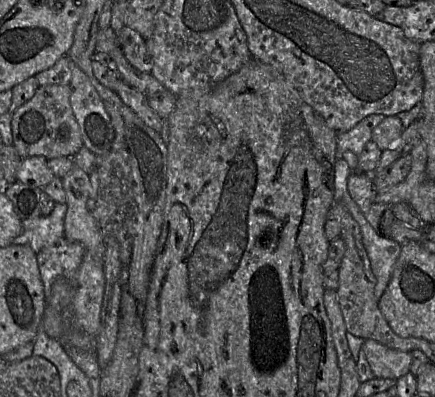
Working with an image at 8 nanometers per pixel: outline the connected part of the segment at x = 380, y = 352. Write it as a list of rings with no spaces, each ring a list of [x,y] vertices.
[[[370,339],[364,340],[362,349],[376,378],[397,380],[410,372],[410,352],[394,350]]]

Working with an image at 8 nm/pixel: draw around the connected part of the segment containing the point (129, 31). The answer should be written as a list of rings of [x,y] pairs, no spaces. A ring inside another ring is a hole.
[[[125,25],[118,33],[118,39],[126,59],[134,68],[146,73],[152,71],[152,59],[146,40],[138,31]]]

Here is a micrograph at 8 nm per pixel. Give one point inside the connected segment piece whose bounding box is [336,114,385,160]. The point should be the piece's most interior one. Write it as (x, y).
(353, 140)

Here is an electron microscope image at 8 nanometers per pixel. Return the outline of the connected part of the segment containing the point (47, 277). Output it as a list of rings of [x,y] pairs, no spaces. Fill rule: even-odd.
[[[62,237],[54,245],[43,248],[36,253],[39,278],[45,300],[55,280],[60,278],[73,279],[84,252],[81,244]]]

